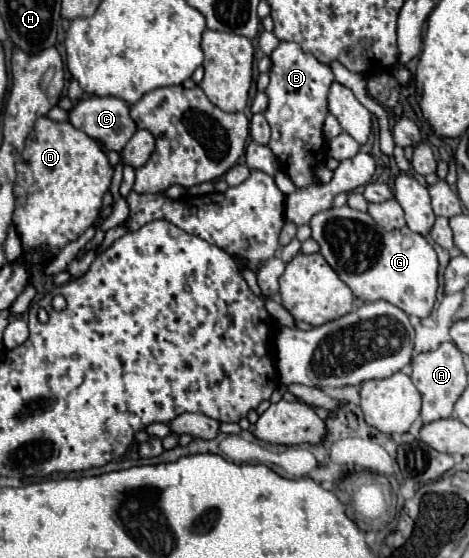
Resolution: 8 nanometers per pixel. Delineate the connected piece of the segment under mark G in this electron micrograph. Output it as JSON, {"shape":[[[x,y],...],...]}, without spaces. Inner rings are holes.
{"shape":[[[350,206],[330,208],[320,214],[314,214],[314,218],[310,220],[310,228],[312,228],[312,238],[320,244],[320,254],[340,276],[340,280],[350,286],[356,298],[364,302],[386,300],[402,308],[408,316],[418,316],[418,318],[426,318],[432,312],[432,306],[436,302],[436,290],[438,290],[438,258],[434,248],[428,244],[424,236],[410,232],[408,226],[388,232],[380,228],[370,218],[370,214],[352,210]]]}

